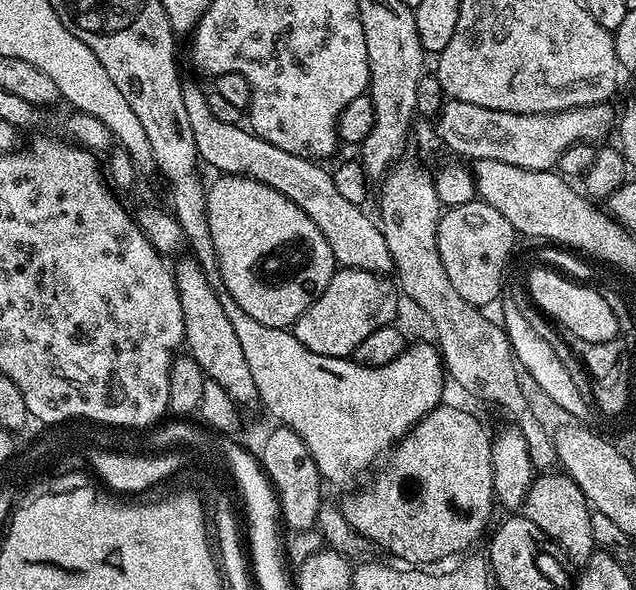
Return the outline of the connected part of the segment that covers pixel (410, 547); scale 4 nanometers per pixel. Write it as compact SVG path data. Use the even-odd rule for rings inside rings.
M444 405L434 407L425 417L421 417L419 424L408 435L395 444L393 454L374 472L375 480L364 491L349 496L345 501L342 500L341 506L345 521L349 521L349 525L353 525L353 529L361 538L366 539L368 544L375 546L376 543L381 550L388 551L389 554L396 555L399 559L404 559L407 562L404 564L407 565L431 565L427 563L439 563L442 559L449 558L450 555L460 554L459 556L462 556L464 553L470 552L474 548L471 546L482 537L483 530L486 529L487 522L491 519L491 510L496 510L497 507L493 487L493 455L491 453L493 435L492 432L489 433L483 428L481 420L479 415L473 413L461 413L458 409Z

